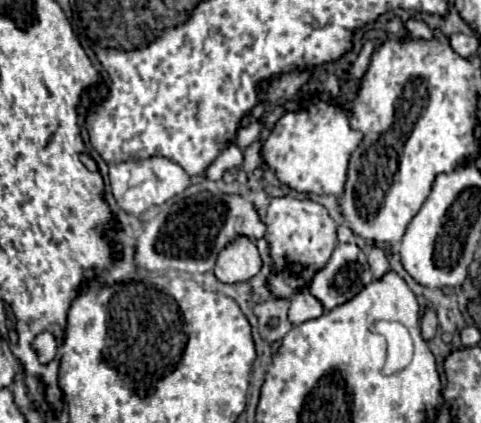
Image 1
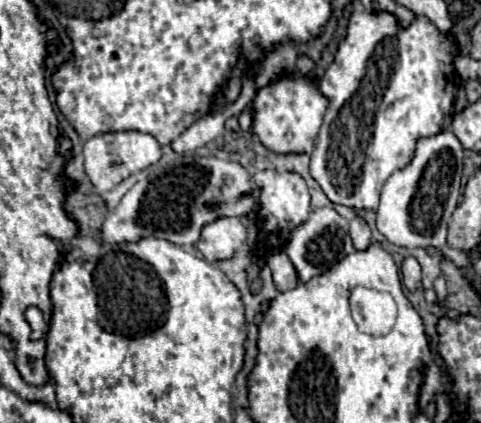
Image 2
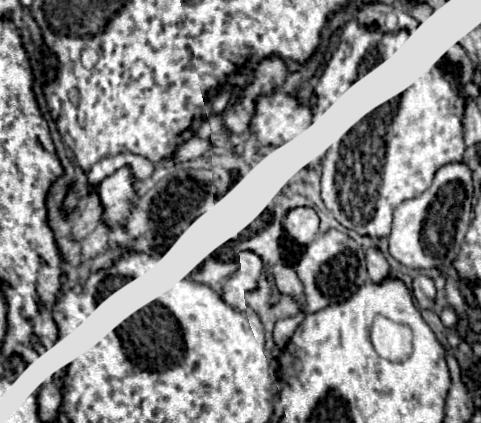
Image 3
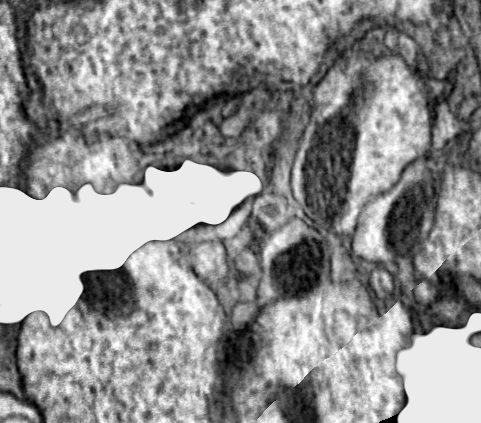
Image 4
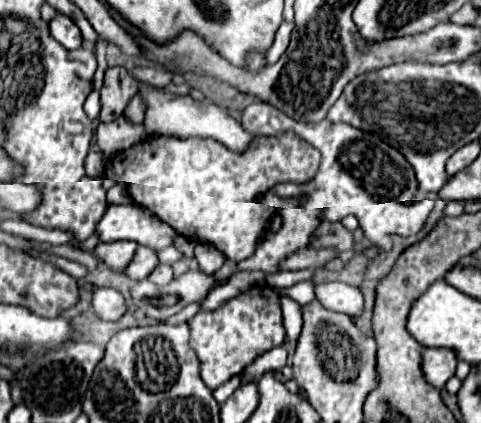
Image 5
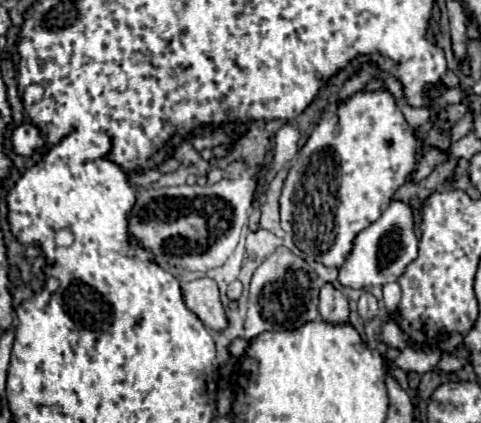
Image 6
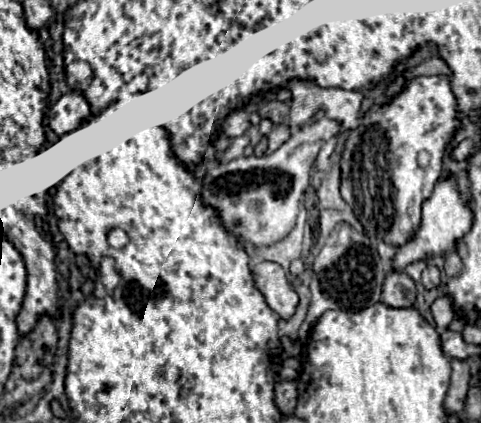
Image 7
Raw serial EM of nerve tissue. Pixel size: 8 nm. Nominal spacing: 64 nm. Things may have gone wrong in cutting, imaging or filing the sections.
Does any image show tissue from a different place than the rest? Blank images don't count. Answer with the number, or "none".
5

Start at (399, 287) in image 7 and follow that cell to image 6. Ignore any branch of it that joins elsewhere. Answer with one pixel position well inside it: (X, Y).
(333, 308)

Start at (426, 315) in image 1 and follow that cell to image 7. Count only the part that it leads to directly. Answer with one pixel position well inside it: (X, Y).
(431, 277)

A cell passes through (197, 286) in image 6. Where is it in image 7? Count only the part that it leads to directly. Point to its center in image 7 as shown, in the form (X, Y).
(283, 299)

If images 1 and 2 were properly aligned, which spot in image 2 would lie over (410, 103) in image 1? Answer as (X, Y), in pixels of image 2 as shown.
(382, 64)

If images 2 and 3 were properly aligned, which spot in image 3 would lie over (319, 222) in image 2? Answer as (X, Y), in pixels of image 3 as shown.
(332, 245)

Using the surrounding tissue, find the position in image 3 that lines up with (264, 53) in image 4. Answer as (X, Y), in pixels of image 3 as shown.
(267, 46)

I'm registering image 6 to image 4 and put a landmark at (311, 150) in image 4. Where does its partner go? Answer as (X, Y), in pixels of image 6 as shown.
(297, 179)

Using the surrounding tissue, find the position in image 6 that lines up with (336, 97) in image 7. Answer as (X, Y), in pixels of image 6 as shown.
(282, 129)

